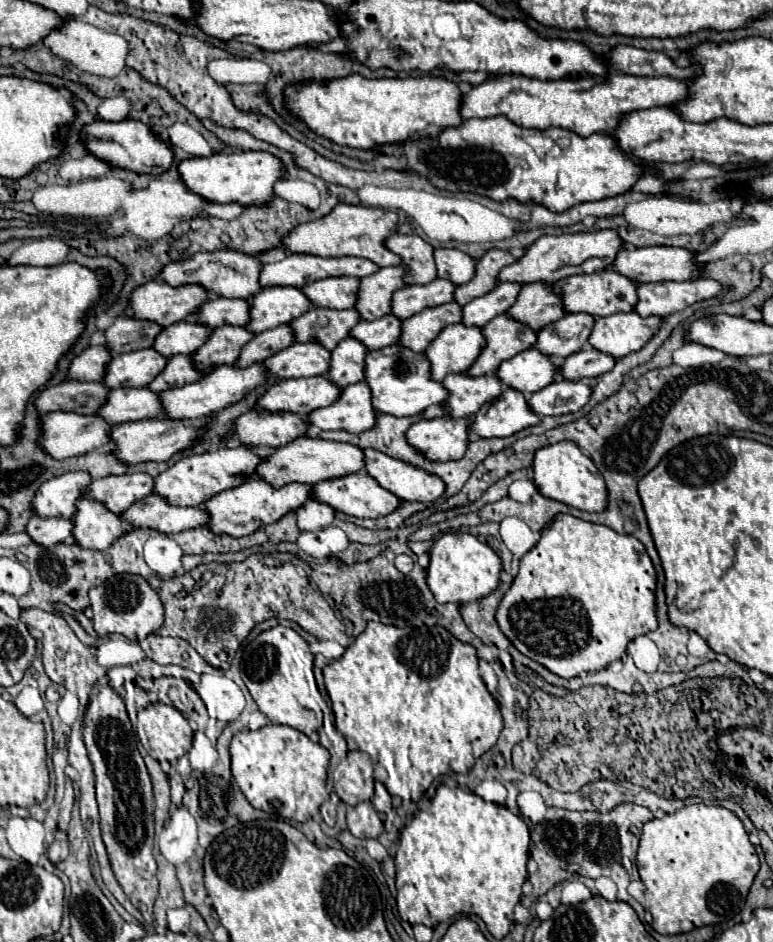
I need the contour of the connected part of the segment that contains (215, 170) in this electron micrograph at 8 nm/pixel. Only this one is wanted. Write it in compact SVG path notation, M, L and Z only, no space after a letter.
M218 151L210 157L192 157L178 163L178 175L186 189L216 203L242 203L242 205L262 205L274 191L272 185L282 177L280 161L270 153L256 151Z

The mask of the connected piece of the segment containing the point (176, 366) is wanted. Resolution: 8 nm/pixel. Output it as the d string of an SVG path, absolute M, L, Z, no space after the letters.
M176 355L168 359L168 365L164 367L164 373L160 373L160 377L156 377L156 381L152 381L148 385L148 389L152 391L164 391L164 389L172 389L172 387L182 387L186 383L194 383L202 377L202 373L198 373L192 367L190 355Z

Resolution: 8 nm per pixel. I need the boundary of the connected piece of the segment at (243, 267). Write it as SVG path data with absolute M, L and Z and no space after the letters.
M222 249L214 253L196 253L182 261L170 261L158 271L158 279L168 281L168 285L204 285L208 293L216 293L220 297L250 299L262 289L258 285L260 269L262 269L262 263L256 257L250 257L232 249Z

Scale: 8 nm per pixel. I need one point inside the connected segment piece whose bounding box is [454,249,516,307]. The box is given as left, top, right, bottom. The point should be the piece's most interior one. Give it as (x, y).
(484, 280)

